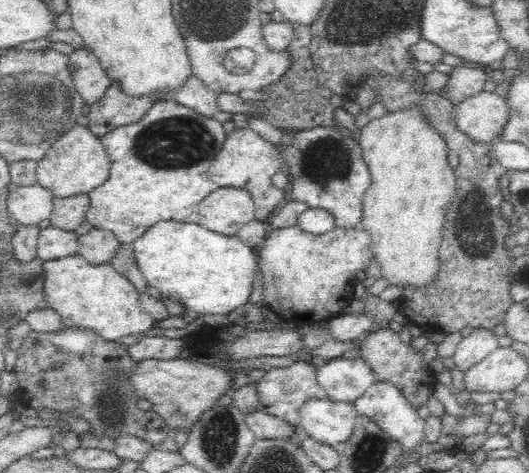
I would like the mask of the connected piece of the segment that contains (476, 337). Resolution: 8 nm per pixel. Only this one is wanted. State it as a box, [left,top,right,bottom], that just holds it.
[452,327,499,373]

